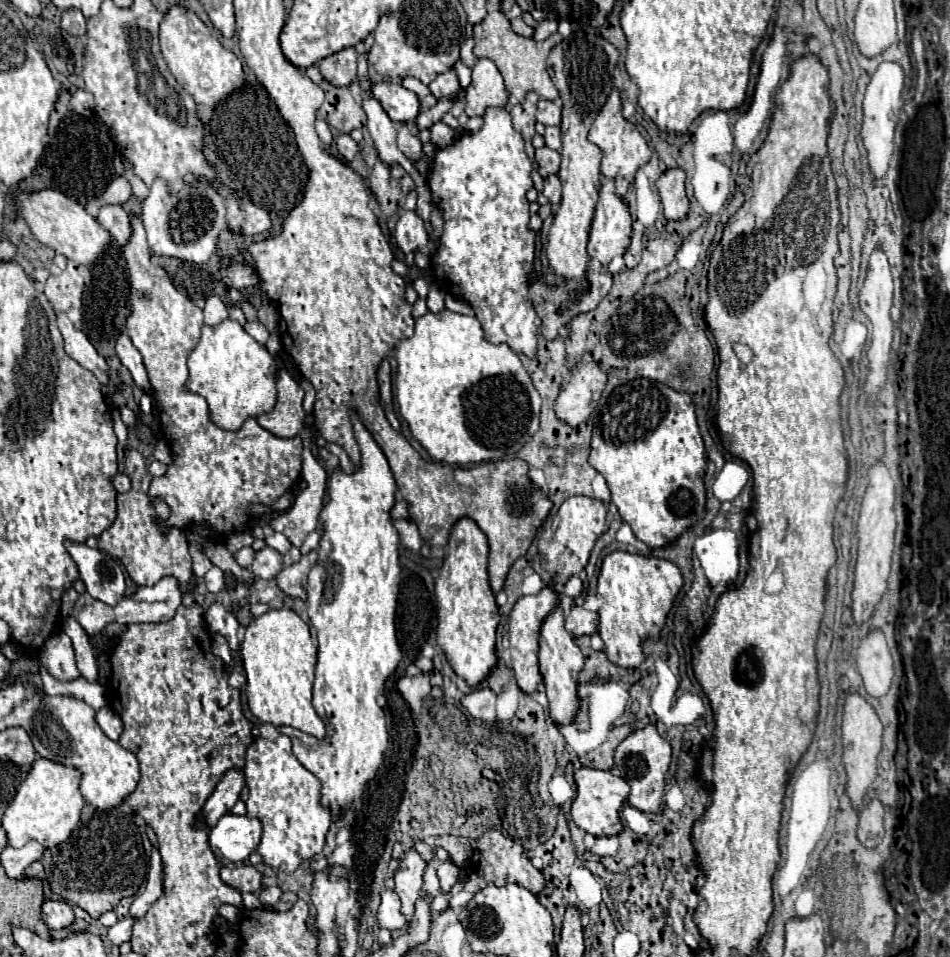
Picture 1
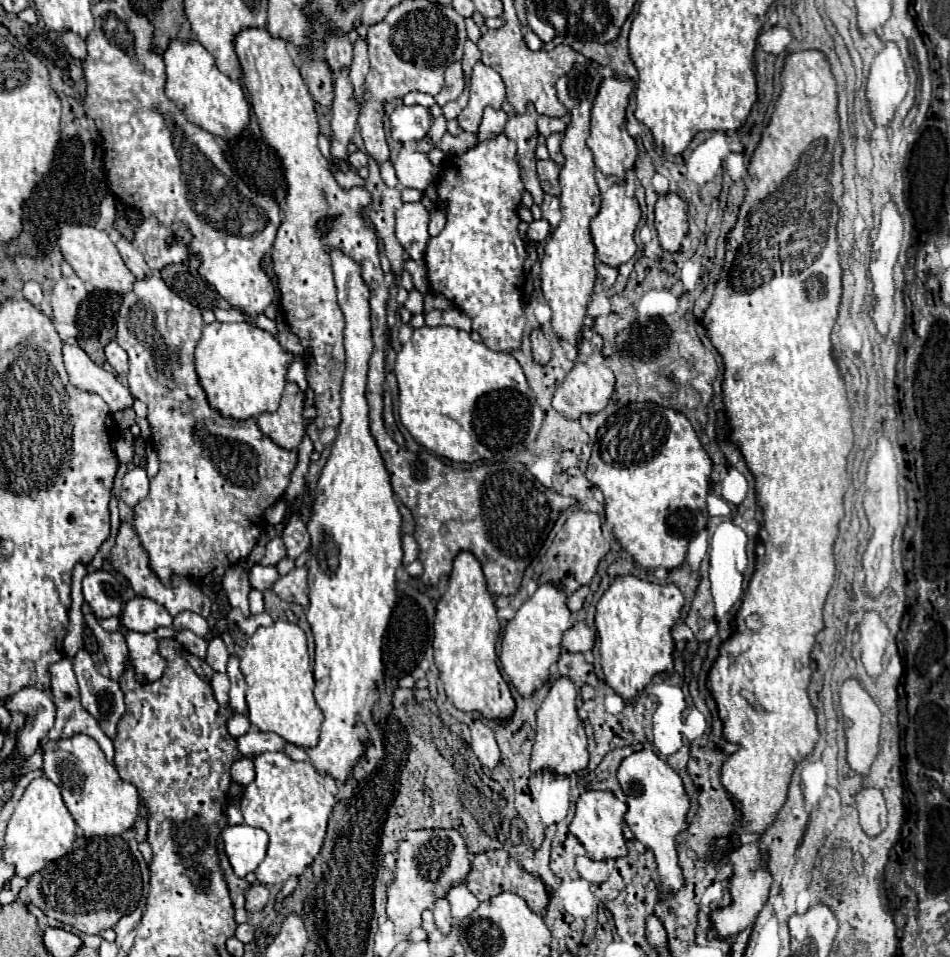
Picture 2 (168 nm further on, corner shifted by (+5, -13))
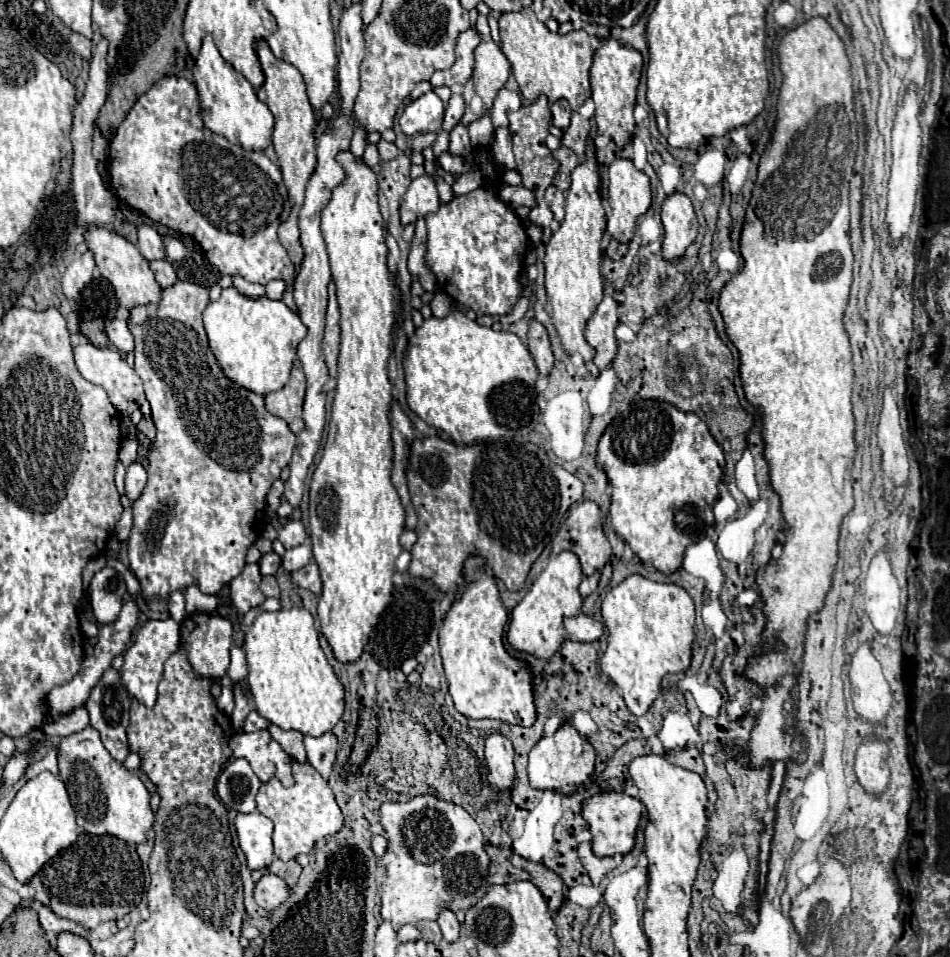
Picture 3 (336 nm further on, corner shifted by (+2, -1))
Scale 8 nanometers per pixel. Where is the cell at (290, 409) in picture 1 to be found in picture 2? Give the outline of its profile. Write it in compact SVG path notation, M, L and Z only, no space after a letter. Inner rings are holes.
M287 382L281 406L273 414L261 414L257 424L265 436L285 450L295 450L305 434L303 428L303 392L297 384Z

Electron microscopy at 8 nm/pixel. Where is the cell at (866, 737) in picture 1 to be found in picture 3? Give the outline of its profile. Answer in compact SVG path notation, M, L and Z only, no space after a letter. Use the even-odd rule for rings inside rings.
M864 642L852 656L850 684L856 712L868 722L882 722L892 704L892 690L882 674L880 662L872 654L870 642Z

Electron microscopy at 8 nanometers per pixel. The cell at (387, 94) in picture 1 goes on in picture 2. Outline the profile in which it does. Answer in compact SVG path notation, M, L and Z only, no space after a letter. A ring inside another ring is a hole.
M397 106L391 116L391 136L397 142L409 142L409 140L421 140L431 126L431 116L427 108L423 106Z

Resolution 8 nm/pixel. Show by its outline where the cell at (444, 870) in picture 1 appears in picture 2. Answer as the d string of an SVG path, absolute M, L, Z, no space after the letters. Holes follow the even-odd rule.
M437 898L433 914L435 914L437 928L447 934L451 930L451 926L453 926L453 918L451 918L451 910L449 910L449 900L447 898Z

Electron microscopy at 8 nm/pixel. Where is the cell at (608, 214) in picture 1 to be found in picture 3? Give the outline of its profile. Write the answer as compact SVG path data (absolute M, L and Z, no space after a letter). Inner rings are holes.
M616 158L610 166L608 166L608 176L610 176L610 194L608 194L608 204L612 208L610 218L608 218L608 228L614 240L618 242L630 242L634 236L634 226L636 226L636 218L640 214L644 214L650 208L652 202L652 190L650 190L650 178L642 172L636 170L632 160L628 158Z

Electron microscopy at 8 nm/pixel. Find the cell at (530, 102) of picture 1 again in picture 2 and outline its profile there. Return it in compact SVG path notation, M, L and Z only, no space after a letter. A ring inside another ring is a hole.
M533 104L527 106L525 114L517 114L507 120L505 134L509 140L517 144L517 162L521 166L521 180L525 184L525 190L533 196L535 204L543 202L543 190L539 186L539 178L535 172L535 146L537 146L537 112L533 110Z

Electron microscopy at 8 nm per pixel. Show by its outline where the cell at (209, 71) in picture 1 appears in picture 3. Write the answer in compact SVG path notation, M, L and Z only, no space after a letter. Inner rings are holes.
M212 36L204 38L196 62L188 58L188 70L198 86L204 126L208 126L214 134L224 136L232 144L238 144L246 150L266 150L270 146L274 130L272 112L268 110L268 106L264 106L264 102L256 98L252 84L240 72L236 74L232 64L228 64L220 56L216 44L212 42Z

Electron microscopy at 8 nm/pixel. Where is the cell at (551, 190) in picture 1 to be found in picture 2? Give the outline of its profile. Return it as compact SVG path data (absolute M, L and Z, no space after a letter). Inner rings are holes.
M545 196L543 204L541 204L541 212L543 212L543 218L551 224L551 228L555 228L561 220L561 208L559 208L559 198L557 196Z

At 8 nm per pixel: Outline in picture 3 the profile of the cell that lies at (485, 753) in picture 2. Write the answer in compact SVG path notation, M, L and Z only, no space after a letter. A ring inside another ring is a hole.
M490 734L486 738L486 768L488 768L488 786L494 792L506 792L514 786L516 782L516 770L514 770L514 748L508 738L502 734Z

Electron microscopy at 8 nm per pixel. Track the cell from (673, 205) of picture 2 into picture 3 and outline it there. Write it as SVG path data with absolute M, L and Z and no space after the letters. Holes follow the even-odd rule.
M676 192L666 198L662 206L662 224L664 224L662 256L670 262L682 258L686 248L696 240L698 234L698 220L688 196Z

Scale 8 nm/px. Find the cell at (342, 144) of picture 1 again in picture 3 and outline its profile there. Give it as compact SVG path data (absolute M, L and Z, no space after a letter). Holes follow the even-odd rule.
M380 140L380 142L378 142L378 150L380 150L382 162L390 162L390 160L394 160L394 158L402 153L401 150L396 147L396 144L386 142L386 140Z

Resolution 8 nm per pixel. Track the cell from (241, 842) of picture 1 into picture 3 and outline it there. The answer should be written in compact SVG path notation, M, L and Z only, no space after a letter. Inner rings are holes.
M260 812L238 814L236 820L240 848L248 858L250 870L268 868L274 860L272 848L272 820L262 816Z

